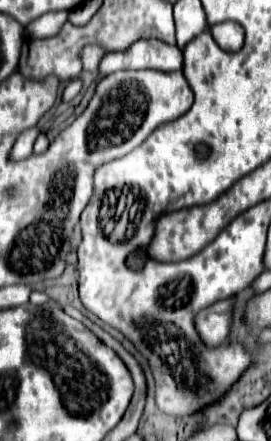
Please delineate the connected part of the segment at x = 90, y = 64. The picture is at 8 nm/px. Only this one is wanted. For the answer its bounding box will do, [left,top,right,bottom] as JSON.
[82,44,106,72]

